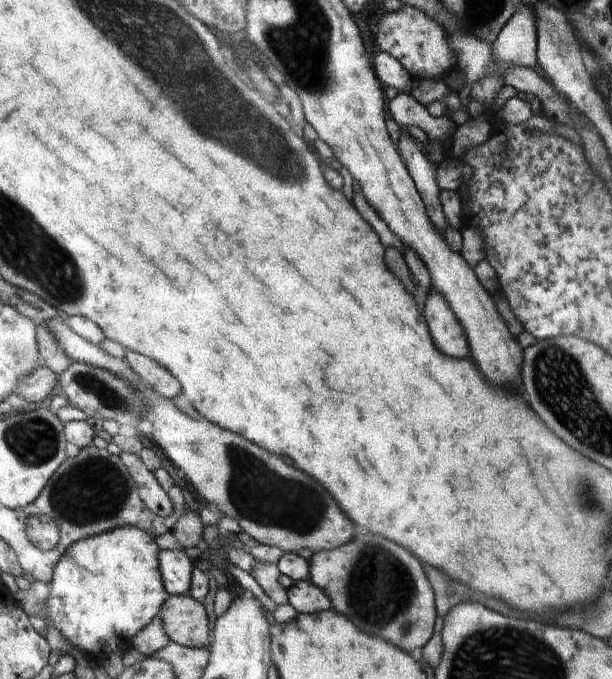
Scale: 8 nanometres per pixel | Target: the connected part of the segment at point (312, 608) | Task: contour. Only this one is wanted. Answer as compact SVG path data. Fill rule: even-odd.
M309 578L303 581L294 581L292 586L287 588L287 599L299 614L319 613L334 607L331 597Z

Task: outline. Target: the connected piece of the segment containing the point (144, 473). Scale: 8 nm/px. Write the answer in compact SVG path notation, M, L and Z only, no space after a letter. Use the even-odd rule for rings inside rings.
M122 452L121 457L140 486L140 498L144 502L144 506L158 516L166 517L171 512L172 501L156 480L153 472L146 468L137 454Z

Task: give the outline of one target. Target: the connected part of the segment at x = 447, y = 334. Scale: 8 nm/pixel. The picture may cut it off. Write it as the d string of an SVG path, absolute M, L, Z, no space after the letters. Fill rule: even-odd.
M433 287L426 296L424 316L428 324L432 324L432 336L436 336L436 344L440 344L440 352L458 360L470 356L468 350L470 342L467 340L466 330L455 316L447 298Z

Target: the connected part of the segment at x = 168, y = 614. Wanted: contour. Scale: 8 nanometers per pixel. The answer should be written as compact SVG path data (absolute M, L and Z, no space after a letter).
M169 595L163 604L162 626L171 641L188 648L208 647L210 624L204 606L195 597Z

